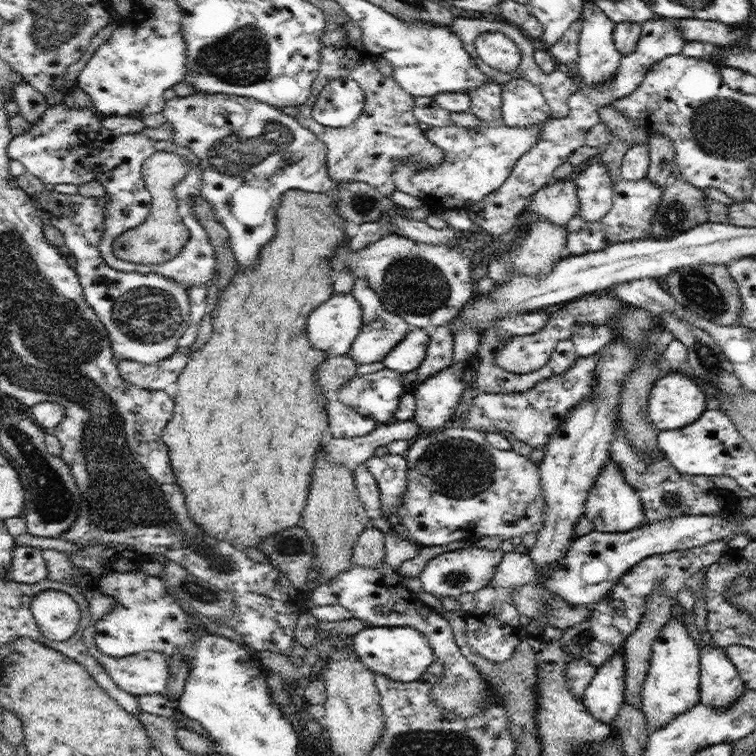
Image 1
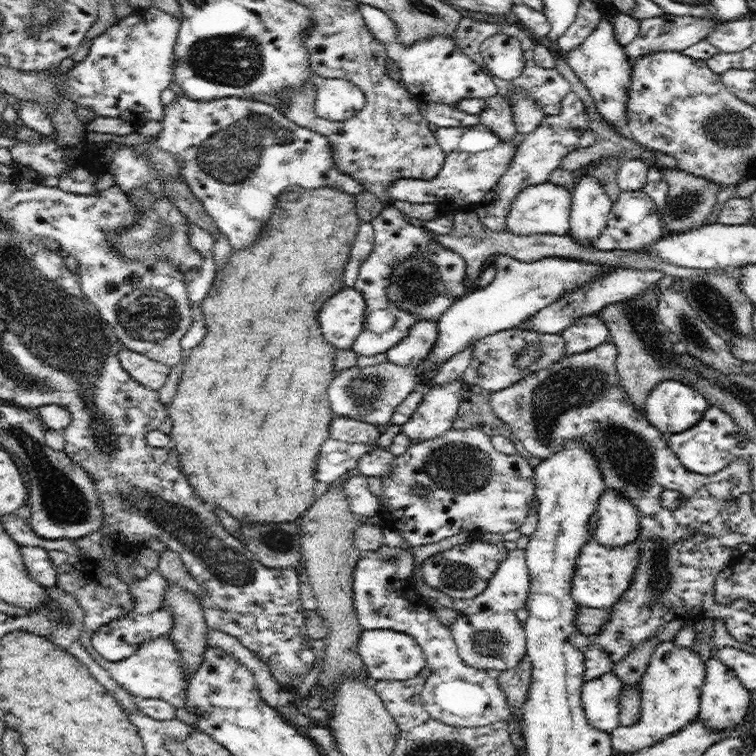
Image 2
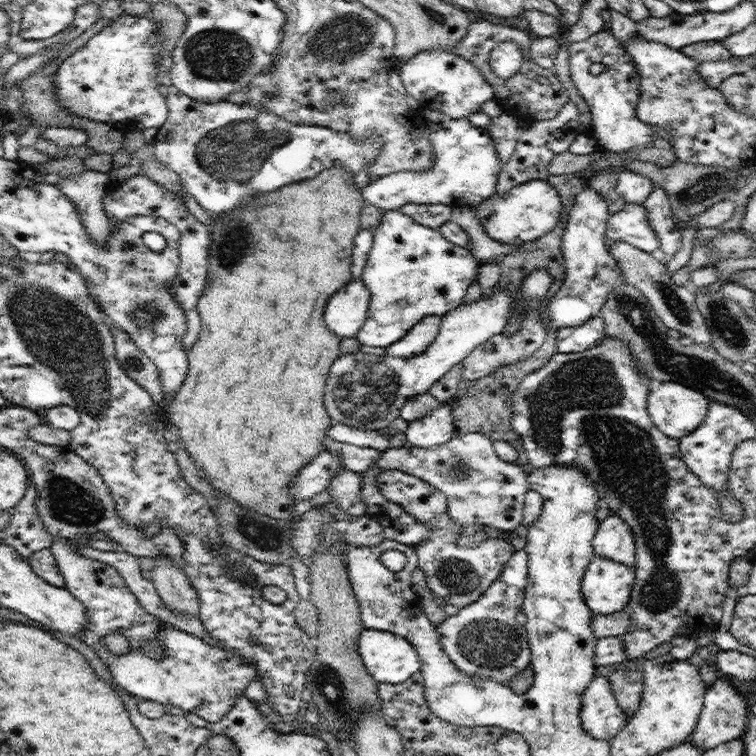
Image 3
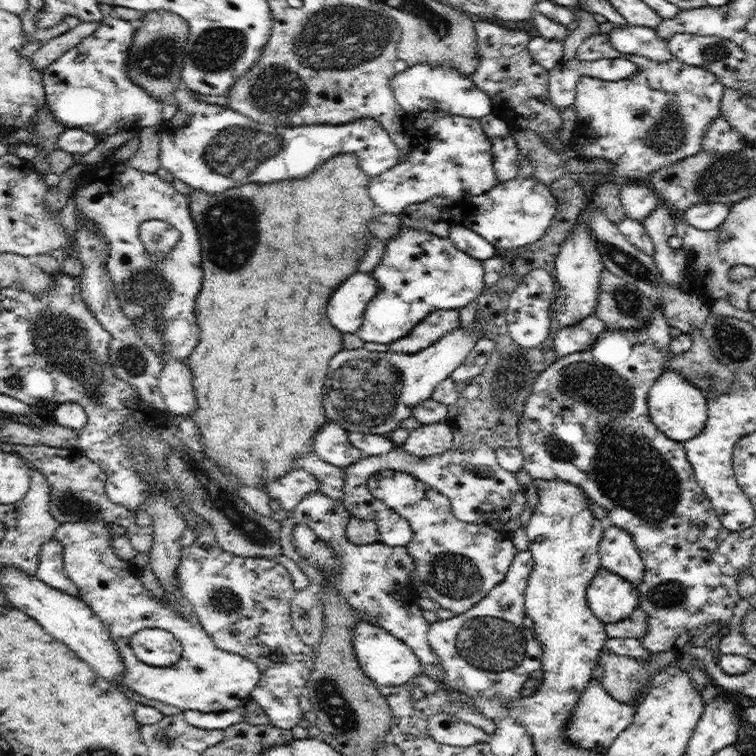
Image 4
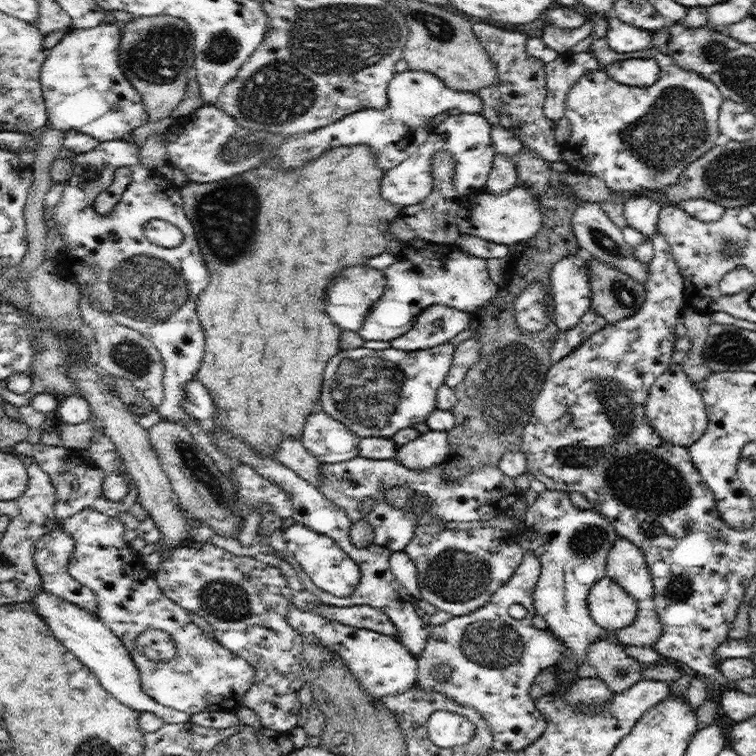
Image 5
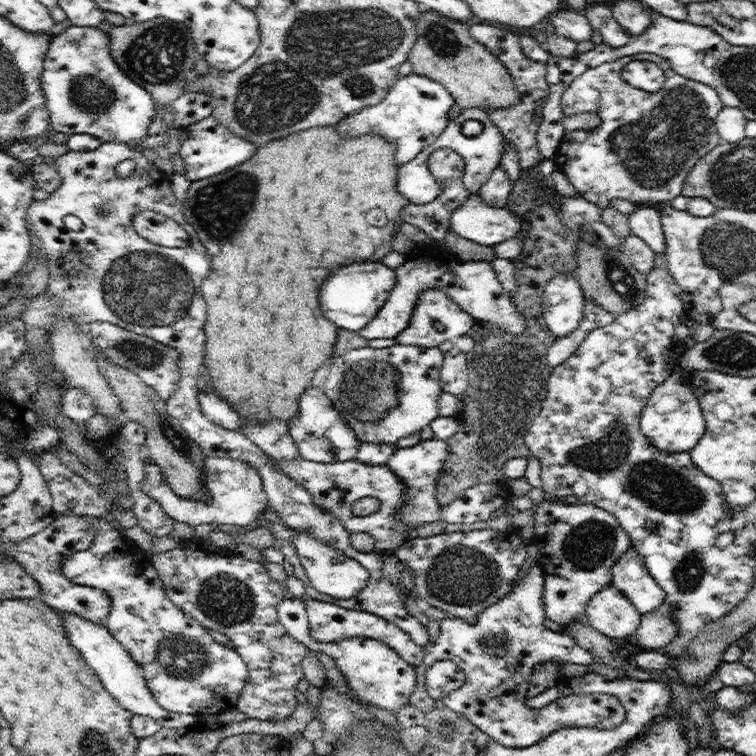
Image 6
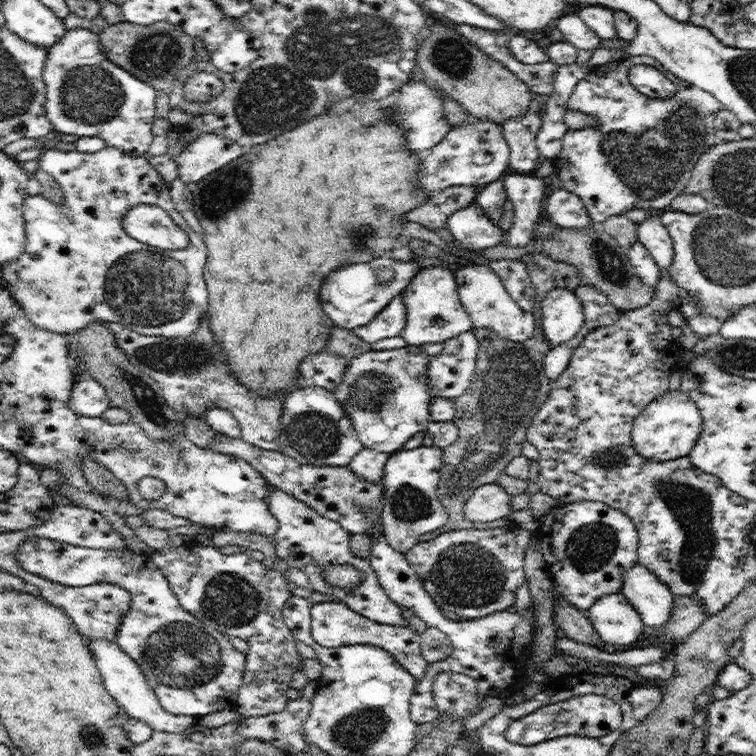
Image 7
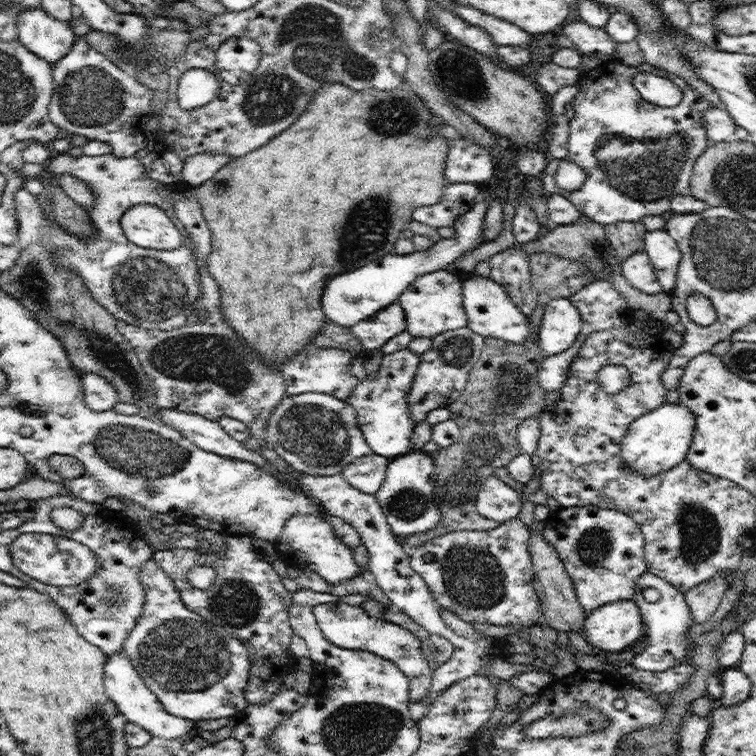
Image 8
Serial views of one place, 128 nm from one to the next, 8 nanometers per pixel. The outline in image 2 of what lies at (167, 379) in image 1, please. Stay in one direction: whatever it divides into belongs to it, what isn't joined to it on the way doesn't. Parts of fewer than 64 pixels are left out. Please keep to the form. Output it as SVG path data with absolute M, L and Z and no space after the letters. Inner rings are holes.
M121 345L118 352L120 364L126 372L134 378L136 382L158 391L166 382L166 377L170 372L169 366L161 362L152 360L146 355Z

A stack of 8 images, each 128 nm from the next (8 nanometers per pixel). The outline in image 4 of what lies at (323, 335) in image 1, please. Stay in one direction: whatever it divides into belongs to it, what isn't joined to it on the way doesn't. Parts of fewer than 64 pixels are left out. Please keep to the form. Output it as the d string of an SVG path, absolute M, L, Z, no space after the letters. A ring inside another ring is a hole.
M356 272L334 290L328 302L328 318L343 333L357 334L366 305L377 295L379 282L371 273Z

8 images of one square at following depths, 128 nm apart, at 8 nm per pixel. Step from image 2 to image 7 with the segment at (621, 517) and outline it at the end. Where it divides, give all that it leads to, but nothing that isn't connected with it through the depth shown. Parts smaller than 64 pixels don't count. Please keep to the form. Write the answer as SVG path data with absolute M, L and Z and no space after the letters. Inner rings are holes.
M640 563L623 574L621 593L634 606L647 630L660 631L670 621L672 591Z

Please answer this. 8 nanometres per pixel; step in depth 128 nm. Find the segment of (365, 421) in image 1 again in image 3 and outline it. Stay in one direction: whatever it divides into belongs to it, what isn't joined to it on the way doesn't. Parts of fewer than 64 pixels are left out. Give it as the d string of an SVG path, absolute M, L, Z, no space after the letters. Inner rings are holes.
M343 422L331 426L328 429L327 437L340 442L352 443L356 446L375 448L382 453L389 448L388 436L380 434L380 431L354 428Z

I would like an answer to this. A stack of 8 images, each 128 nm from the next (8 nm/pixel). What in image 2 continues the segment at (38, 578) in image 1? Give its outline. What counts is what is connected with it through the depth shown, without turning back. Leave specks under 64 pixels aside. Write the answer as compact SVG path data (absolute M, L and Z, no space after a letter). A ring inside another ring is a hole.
M23 546L21 555L30 576L42 586L57 586L57 570L48 551L40 547Z

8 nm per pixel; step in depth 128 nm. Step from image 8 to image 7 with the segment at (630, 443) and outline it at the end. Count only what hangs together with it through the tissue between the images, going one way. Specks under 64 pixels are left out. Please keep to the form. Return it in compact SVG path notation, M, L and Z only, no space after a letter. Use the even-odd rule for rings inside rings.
M668 391L654 399L634 419L631 439L634 450L647 460L674 461L688 456L703 429L703 418L698 406L686 392Z

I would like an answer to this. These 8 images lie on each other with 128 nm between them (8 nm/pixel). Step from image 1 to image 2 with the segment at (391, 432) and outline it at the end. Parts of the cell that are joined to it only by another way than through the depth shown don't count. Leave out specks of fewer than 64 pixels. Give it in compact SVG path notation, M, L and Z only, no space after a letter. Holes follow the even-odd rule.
M328 437L321 446L315 477L326 486L338 480L352 468L356 468L364 453L378 447L375 442L346 442Z

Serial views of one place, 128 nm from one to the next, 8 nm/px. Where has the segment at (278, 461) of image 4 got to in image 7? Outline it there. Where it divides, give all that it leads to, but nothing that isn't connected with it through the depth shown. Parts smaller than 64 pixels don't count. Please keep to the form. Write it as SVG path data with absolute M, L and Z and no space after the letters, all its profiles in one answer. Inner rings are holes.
M356 97L342 98L341 101L335 102L332 108L322 113L322 116L314 116L310 122L304 122L302 126L296 126L294 130L246 150L242 157L236 158L226 167L214 170L213 173L202 178L202 181L189 185L192 202L194 202L193 209L204 228L203 239L207 246L208 262L206 262L203 277L209 292L208 314L209 323L212 324L211 329L216 334L216 340L228 352L229 367L234 372L234 376L240 378L239 381L243 385L254 390L262 398L270 398L272 393L287 394L295 390L297 378L294 376L298 374L302 360L310 354L320 352L324 346L327 346L327 340L331 337L330 333L334 324L320 306L322 282L318 280L324 280L332 270L338 270L342 266L372 262L376 258L389 255L390 250L397 245L398 236L405 232L404 224L407 221L405 214L414 210L414 207L426 203L428 199L424 190L418 186L421 155L414 154L406 146L404 132L396 126L396 123L388 120L391 116L390 103L392 100L382 105L380 101L370 99L359 101Z

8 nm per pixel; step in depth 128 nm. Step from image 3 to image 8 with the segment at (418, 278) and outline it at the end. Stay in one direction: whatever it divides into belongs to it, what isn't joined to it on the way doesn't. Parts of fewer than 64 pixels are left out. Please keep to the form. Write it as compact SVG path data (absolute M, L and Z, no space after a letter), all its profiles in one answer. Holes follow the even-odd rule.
M476 272L461 274L463 278L463 307L467 314L467 327L483 337L499 338L513 343L524 342L530 334L528 316L512 302L510 295L490 277L476 275ZM396 300L386 308L378 310L373 317L358 322L351 331L360 339L365 351L380 350L390 338L406 331L404 309Z

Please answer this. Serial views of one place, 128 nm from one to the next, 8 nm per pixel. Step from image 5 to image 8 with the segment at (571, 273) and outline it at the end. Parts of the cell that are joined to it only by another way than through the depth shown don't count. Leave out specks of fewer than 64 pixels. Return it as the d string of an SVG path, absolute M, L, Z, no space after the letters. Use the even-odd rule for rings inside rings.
M555 298L546 305L539 328L539 345L549 358L564 352L581 331L583 320L569 298Z

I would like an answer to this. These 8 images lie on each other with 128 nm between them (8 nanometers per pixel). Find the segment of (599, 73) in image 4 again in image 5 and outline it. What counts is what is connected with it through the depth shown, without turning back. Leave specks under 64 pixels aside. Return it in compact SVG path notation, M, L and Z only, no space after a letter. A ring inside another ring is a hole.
M588 50L586 52L570 52L563 53L560 57L546 63L545 76L547 77L547 97L543 106L546 119L552 123L558 123L564 118L564 103L569 90L579 81L580 77L598 74L598 70L604 70L608 77L614 78L620 84L628 86L652 86L660 78L659 64L653 58L634 58L630 56L618 62L611 62L607 66L601 66L596 55Z

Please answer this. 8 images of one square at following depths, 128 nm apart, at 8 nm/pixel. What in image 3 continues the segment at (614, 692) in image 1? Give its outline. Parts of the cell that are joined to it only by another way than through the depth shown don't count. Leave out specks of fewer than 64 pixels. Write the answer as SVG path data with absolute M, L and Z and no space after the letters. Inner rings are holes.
M595 676L582 694L582 728L592 738L609 742L628 724L627 714L619 707L608 677Z

